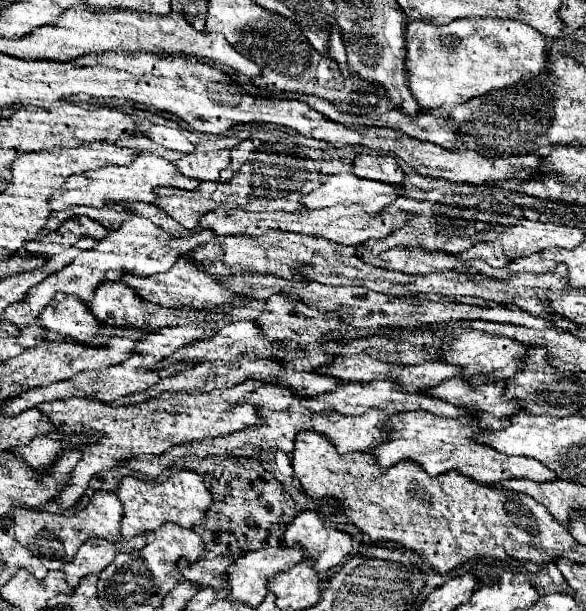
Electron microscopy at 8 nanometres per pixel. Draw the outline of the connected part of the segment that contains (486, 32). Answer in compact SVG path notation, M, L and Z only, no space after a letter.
M458 19L448 25L412 21L406 27L410 91L422 109L466 103L472 97L526 83L548 73L546 39L522 21Z

